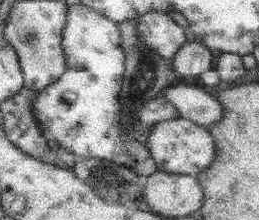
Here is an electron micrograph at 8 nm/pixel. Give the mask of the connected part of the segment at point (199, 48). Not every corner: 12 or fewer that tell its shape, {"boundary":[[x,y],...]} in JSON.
{"boundary":[[185,43],[171,63],[185,79],[215,68],[210,49]]}

